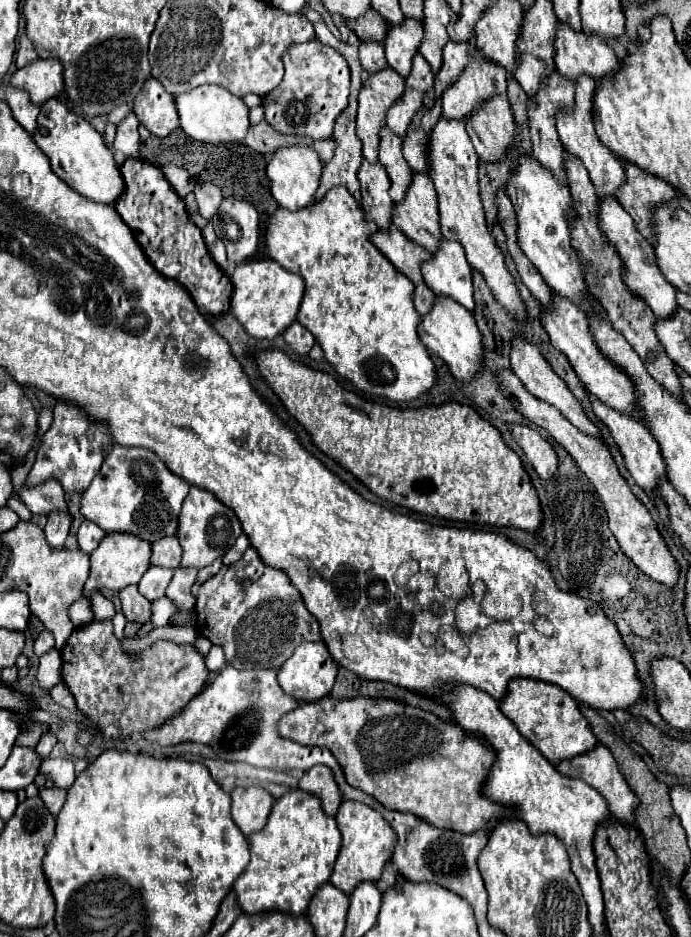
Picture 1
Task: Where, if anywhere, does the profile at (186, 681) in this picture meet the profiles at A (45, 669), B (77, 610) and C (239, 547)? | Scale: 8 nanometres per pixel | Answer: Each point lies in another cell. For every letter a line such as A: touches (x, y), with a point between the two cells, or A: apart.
A: touches (61, 663)
B: touches (85, 624)
C: apart

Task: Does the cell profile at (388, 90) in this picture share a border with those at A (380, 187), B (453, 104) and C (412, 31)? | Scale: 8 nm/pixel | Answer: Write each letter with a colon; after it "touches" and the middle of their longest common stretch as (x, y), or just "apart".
A: touches (370, 162)
B: apart
C: touches (395, 71)

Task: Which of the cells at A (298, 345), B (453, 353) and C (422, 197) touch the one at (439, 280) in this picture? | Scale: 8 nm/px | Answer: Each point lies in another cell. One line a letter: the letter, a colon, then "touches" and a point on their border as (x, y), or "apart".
A: apart
B: touches (456, 301)
C: touches (438, 245)

